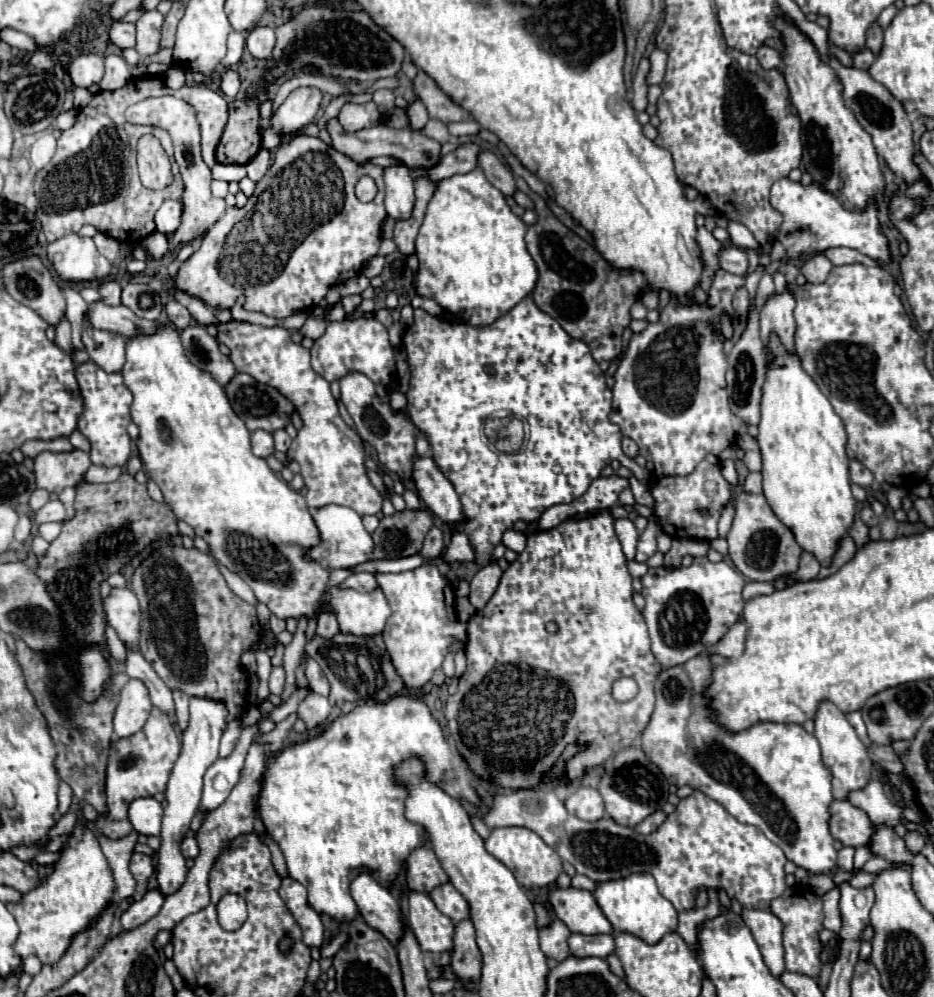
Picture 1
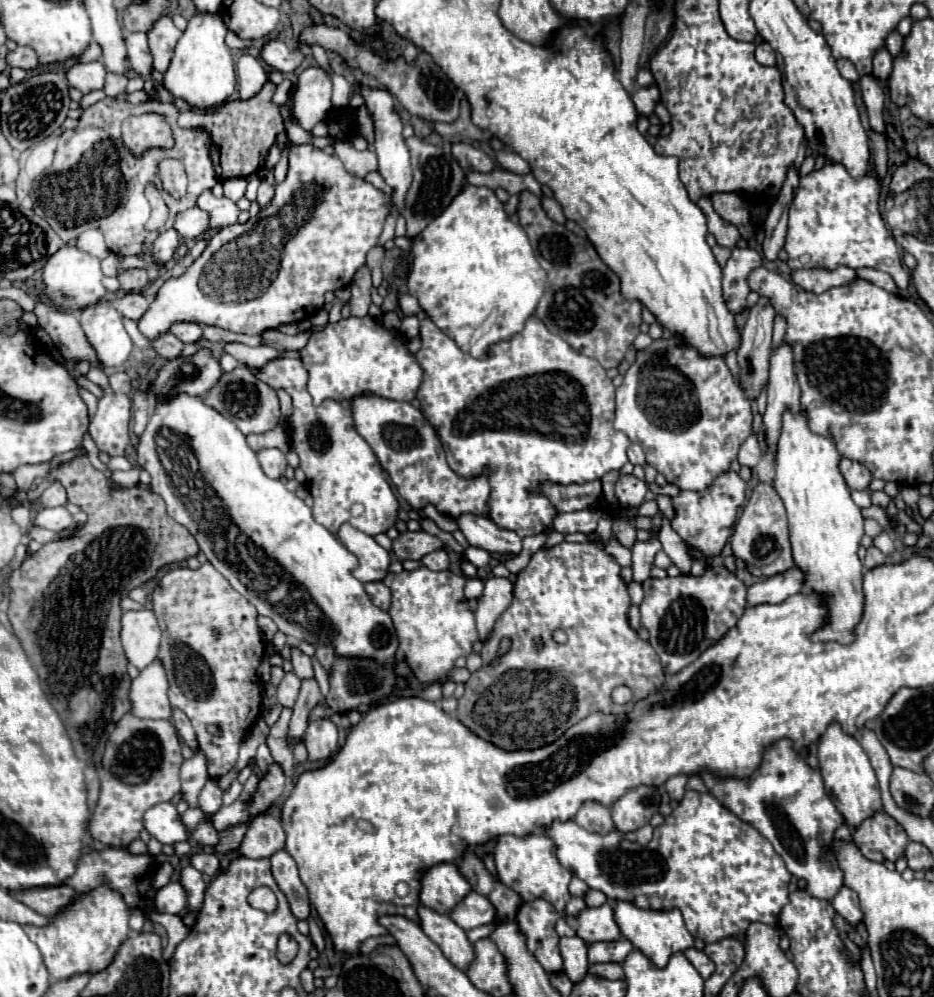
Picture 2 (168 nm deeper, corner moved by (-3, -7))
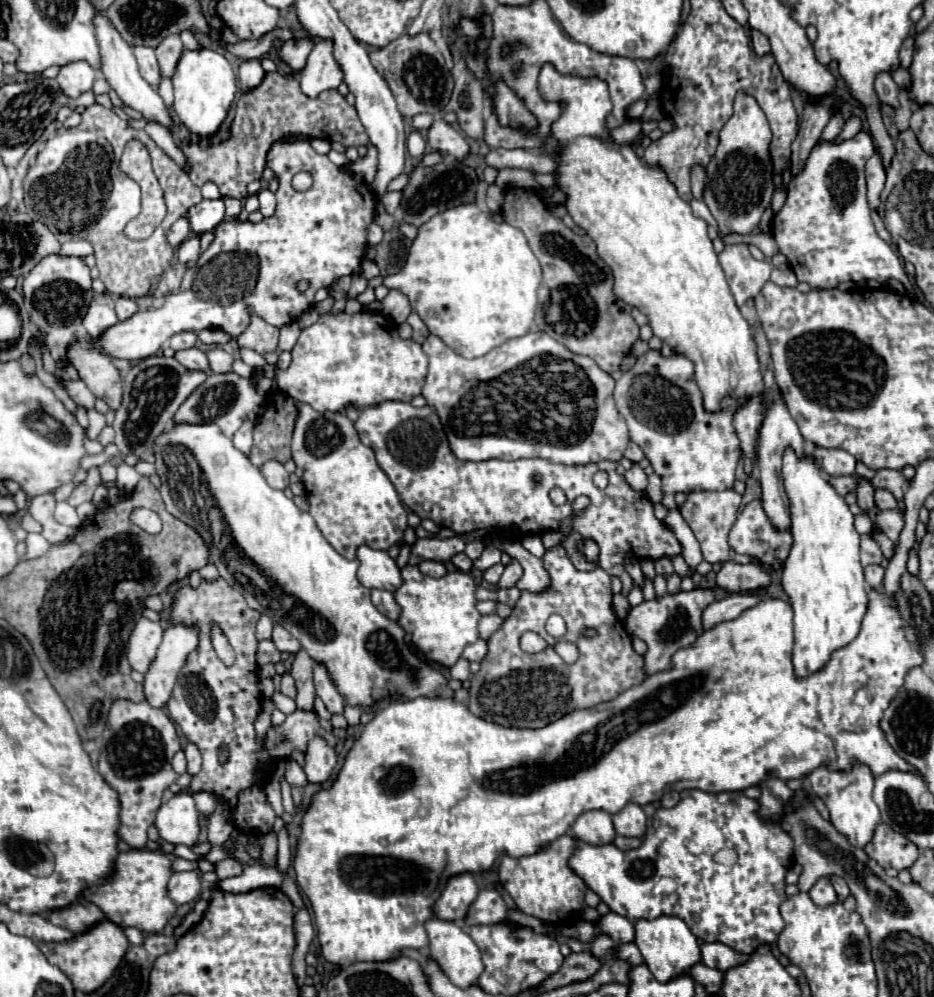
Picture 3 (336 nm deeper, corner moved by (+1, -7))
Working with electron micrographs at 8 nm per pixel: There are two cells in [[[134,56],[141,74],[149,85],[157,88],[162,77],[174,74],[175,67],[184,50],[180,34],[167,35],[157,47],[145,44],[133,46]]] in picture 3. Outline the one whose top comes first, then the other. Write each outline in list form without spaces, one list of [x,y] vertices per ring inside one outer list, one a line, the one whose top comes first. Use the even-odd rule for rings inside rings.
[[[180,34],[167,35],[161,43],[158,43],[157,47],[154,47],[162,77],[171,78],[183,50],[184,45],[181,42]]]
[[[137,44],[133,46],[133,50],[141,77],[143,77],[149,85],[157,88],[162,76],[154,48],[147,47],[145,44]]]

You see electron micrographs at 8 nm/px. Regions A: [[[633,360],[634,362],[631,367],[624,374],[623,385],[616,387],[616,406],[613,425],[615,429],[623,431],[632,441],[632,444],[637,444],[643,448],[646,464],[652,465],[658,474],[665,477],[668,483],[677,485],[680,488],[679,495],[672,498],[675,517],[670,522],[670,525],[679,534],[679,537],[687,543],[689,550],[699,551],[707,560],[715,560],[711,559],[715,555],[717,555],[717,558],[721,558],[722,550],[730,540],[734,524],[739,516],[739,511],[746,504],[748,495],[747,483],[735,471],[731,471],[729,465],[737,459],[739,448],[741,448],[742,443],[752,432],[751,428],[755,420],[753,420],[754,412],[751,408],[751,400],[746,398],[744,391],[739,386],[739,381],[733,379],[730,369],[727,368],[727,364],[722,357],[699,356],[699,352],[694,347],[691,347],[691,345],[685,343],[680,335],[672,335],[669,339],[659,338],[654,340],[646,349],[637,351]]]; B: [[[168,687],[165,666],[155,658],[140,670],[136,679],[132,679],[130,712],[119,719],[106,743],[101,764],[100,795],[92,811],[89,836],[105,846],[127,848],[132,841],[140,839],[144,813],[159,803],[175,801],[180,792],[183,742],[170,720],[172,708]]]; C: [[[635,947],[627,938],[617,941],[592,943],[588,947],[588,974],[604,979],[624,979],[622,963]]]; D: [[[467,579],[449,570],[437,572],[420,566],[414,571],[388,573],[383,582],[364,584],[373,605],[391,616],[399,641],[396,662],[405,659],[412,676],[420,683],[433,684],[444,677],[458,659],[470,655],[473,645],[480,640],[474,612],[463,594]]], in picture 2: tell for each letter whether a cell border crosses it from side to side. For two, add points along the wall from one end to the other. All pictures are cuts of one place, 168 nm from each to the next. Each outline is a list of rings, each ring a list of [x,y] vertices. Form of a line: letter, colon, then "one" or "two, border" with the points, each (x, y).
A: two, border (729, 470), (719, 474), (701, 490), (680, 490)
B: two, border (130, 712), (140, 718), (169, 720)
C: two, border (590, 964), (605, 961), (621, 964)
D: two, border (384, 582), (391, 593), (388, 610)

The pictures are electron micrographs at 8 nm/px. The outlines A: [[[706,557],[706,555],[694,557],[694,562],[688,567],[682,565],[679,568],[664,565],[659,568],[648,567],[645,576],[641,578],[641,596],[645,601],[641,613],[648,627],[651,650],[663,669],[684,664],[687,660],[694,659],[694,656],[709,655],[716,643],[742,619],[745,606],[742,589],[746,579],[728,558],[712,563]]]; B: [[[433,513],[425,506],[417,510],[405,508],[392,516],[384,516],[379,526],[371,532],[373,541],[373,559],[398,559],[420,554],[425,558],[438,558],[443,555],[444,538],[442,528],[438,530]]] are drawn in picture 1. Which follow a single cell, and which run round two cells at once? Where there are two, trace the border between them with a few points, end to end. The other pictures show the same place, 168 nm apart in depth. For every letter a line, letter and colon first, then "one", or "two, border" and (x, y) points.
A: one
B: two, border (434, 522), (422, 540), (419, 553)

